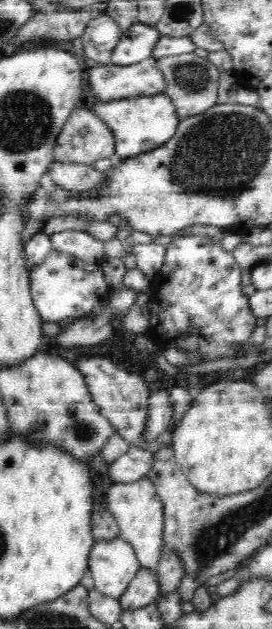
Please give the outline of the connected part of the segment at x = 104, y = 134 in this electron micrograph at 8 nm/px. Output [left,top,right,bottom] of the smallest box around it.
[53,106,115,165]

